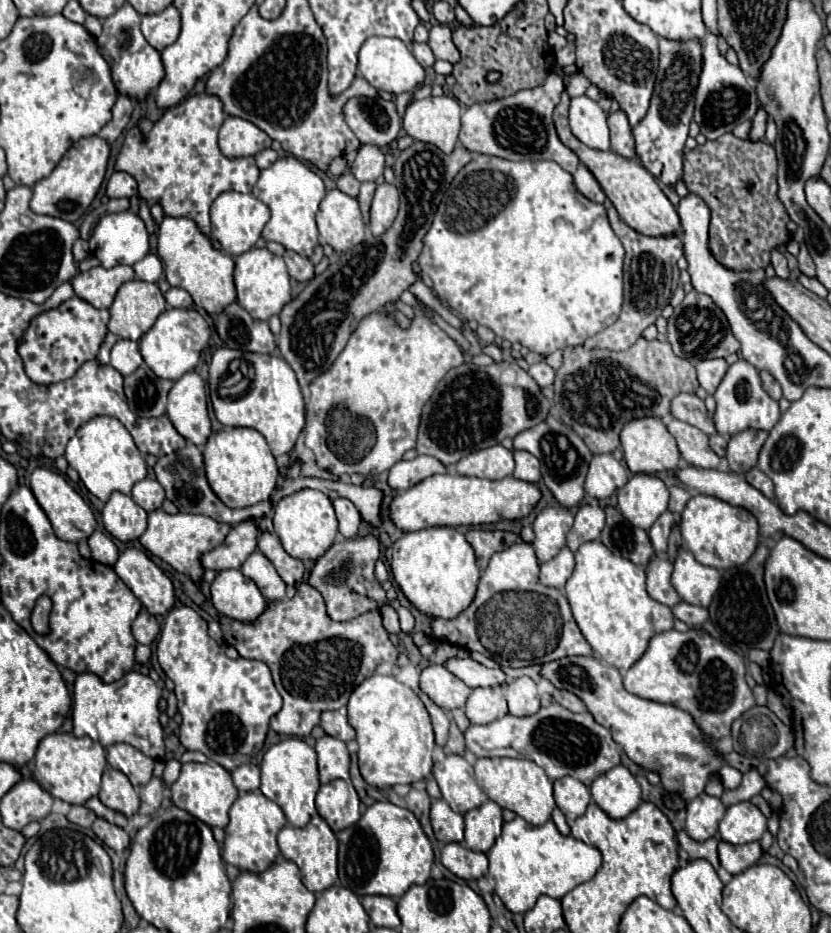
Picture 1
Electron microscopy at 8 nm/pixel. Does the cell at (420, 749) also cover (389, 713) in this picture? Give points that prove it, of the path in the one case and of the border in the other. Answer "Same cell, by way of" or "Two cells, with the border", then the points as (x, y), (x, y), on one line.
Same cell, by way of (405, 730)

